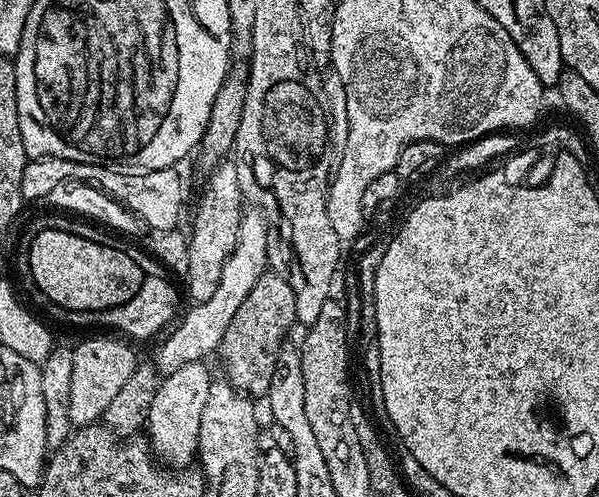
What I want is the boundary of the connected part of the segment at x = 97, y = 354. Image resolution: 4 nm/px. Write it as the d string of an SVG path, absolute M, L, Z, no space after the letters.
M91 336L88 340L81 341L79 345L74 345L73 382L70 383L69 389L69 418L75 428L84 428L87 424L102 421L109 402L120 393L121 386L133 374L137 365L137 358L135 358L134 350L126 344L128 341L126 339L123 340L110 340L107 336Z

